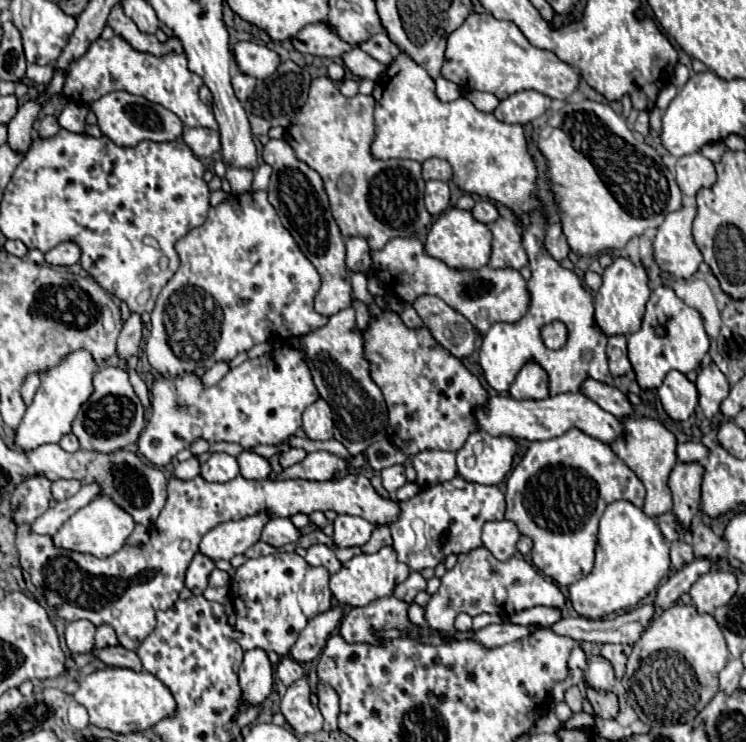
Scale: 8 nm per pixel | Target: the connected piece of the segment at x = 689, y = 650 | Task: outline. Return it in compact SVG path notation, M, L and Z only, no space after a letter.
M674 604L664 610L660 618L650 622L642 638L634 644L626 666L630 690L634 692L646 722L652 726L668 722L692 722L718 692L718 672L728 664L728 658L730 654L724 634L720 634L720 626L712 614L700 614L692 604Z

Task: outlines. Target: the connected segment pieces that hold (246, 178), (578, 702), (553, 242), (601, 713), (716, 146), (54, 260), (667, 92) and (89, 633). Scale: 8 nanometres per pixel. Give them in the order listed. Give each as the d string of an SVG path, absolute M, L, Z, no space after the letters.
M236 166L226 168L226 180L230 182L234 194L250 192L252 190L252 178L254 178L254 172L248 168L236 168Z
M572 686L566 690L566 704L572 708L572 712L582 710L582 694L580 694L578 686Z
M552 224L548 230L546 230L546 240L544 240L544 246L546 250L550 252L550 256L554 260L564 260L570 252L570 246L562 234L562 226L560 224Z
M586 690L586 698L590 700L592 708L594 708L594 716L598 718L610 718L614 720L620 712L620 704L618 704L618 696L614 692L600 692L600 690Z
M714 142L714 144L706 144L706 146L702 146L700 152L702 152L706 158L710 158L712 162L718 162L726 150L727 147L724 146L724 142Z
M62 242L46 252L46 262L52 266L72 266L80 260L80 248L74 242Z
M670 84L670 86L666 86L660 94L658 94L658 100L656 100L656 106L660 108L660 110L666 110L668 108L668 102L672 102L672 98L676 96L676 88Z
M76 620L66 624L66 644L72 652L90 652L94 648L96 626L88 620Z

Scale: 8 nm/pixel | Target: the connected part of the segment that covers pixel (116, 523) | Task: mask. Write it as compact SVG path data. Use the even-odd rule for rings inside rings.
M100 496L94 502L90 502L88 506L80 508L72 518L68 518L64 522L64 526L58 530L58 534L54 534L54 544L60 548L66 548L66 550L92 554L96 558L108 558L126 544L134 526L136 526L136 522L126 510L120 510L120 506L116 506L116 502L112 502L112 498Z

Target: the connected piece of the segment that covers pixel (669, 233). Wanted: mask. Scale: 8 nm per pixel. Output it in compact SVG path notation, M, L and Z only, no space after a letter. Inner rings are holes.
M683 194L683 203L680 210L672 212L666 216L666 220L662 222L662 226L658 228L658 234L654 238L654 256L658 266L664 272L670 272L678 278L690 278L694 276L694 272L698 270L698 266L702 264L702 254L692 238L692 222L696 218L696 200L695 196L686 196Z

